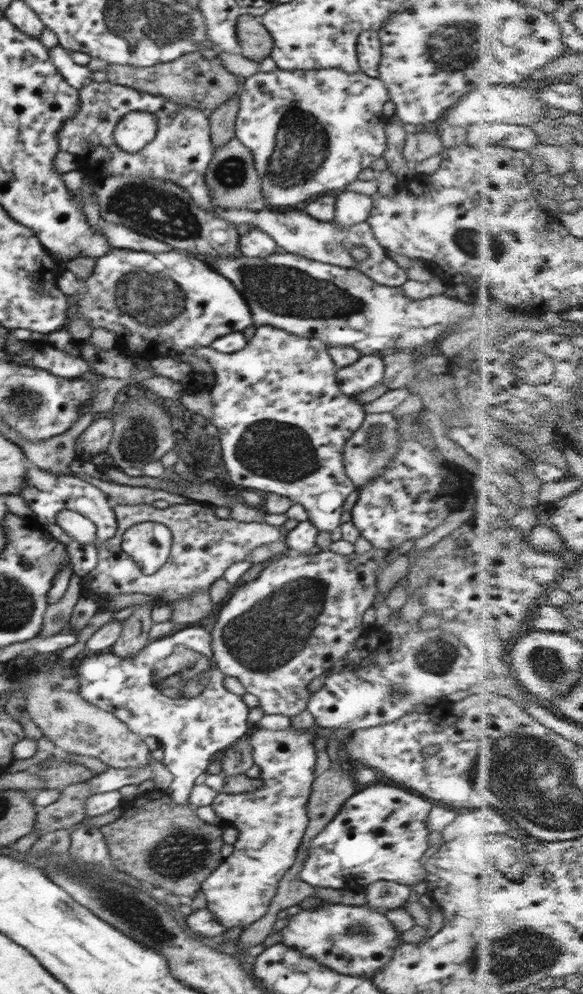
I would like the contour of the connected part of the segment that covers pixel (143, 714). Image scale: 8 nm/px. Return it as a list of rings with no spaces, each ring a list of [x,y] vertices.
[[[186,628],[186,630],[180,630],[180,632],[175,631],[175,633],[170,636],[150,640],[148,646],[146,646],[146,648],[142,648],[142,650],[140,650],[134,658],[118,658],[118,656],[114,656],[112,653],[89,656],[84,655],[74,663],[76,680],[78,680],[78,691],[81,692],[84,700],[98,705],[100,710],[110,712],[110,714],[112,714],[115,718],[118,718],[118,720],[126,724],[126,727],[130,729],[130,732],[141,735],[143,738],[153,736],[158,739],[158,742],[161,744],[161,749],[163,750],[162,762],[175,777],[172,780],[172,784],[170,784],[167,789],[167,792],[168,796],[170,796],[176,804],[187,804],[189,802],[190,792],[195,786],[196,778],[198,778],[200,774],[204,774],[204,772],[207,773],[206,768],[208,768],[208,765],[212,762],[210,760],[212,760],[212,756],[214,756],[216,752],[220,752],[220,750],[224,750],[230,745],[236,744],[238,740],[242,740],[253,729],[253,726],[248,723],[248,714],[250,709],[244,704],[242,697],[232,692],[228,692],[228,690],[224,688],[223,681],[225,675],[212,661],[213,652],[212,648],[210,648],[210,644],[211,633],[204,630],[204,628]]]

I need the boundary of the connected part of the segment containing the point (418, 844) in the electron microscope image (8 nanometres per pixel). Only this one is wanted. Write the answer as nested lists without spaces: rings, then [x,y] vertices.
[[[376,784],[361,792],[356,792],[341,806],[336,816],[329,822],[322,832],[319,832],[311,841],[309,851],[299,872],[299,878],[313,887],[348,888],[354,890],[356,886],[367,887],[374,881],[388,880],[406,886],[414,886],[427,878],[429,870],[422,865],[422,854],[429,847],[429,833],[427,820],[432,808],[428,798],[414,796],[399,788],[396,784],[384,786]]]

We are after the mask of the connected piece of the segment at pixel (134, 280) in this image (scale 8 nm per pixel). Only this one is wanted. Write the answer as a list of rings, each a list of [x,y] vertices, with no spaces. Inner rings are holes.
[[[114,248],[114,250],[108,251],[105,255],[97,258],[93,273],[86,280],[78,281],[71,271],[62,270],[61,273],[58,273],[57,285],[59,289],[67,295],[78,297],[78,314],[86,319],[91,324],[92,328],[106,328],[106,330],[113,330],[117,334],[116,348],[118,348],[120,353],[123,354],[125,348],[129,348],[131,351],[135,352],[135,356],[143,357],[147,360],[156,358],[158,355],[179,360],[179,356],[182,356],[182,354],[190,356],[190,354],[193,354],[194,349],[209,346],[213,340],[219,339],[221,336],[226,336],[232,332],[242,333],[249,326],[254,325],[252,312],[250,312],[250,308],[248,308],[244,296],[242,296],[242,293],[232,284],[232,281],[228,280],[225,276],[219,275],[218,272],[210,268],[210,265],[206,264],[204,261],[194,256],[186,256],[180,251],[146,252]]]

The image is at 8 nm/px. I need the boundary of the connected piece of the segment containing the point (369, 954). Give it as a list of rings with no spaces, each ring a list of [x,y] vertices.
[[[327,904],[302,909],[288,919],[281,943],[299,950],[304,956],[316,958],[322,966],[327,966],[340,974],[374,978],[392,960],[394,951],[403,943],[402,933],[388,921],[385,914],[372,911],[364,906],[344,906]]]

